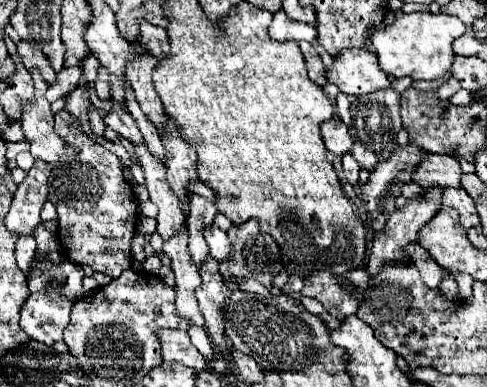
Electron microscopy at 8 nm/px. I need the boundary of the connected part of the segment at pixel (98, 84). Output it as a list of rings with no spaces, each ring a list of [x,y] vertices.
[[[98,69],[98,77],[94,81],[94,87],[96,87],[96,93],[100,99],[108,99],[110,97],[110,85],[108,85],[108,73],[106,69]]]

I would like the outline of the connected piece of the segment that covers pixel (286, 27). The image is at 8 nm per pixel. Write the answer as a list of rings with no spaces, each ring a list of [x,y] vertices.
[[[284,9],[274,13],[274,21],[268,27],[268,33],[274,41],[312,41],[316,39],[316,29],[312,25],[292,21]]]

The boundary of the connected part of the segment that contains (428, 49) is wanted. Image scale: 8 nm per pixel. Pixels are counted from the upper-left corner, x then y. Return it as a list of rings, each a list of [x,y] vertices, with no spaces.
[[[400,13],[392,25],[372,35],[380,67],[392,77],[412,77],[414,81],[436,81],[442,79],[454,59],[452,43],[464,33],[464,25],[454,15],[432,15],[432,13]]]

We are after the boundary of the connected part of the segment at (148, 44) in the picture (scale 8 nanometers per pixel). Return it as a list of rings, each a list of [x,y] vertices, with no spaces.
[[[142,19],[142,21],[140,21],[140,33],[142,33],[142,43],[144,43],[144,47],[146,47],[156,59],[162,59],[162,57],[168,57],[168,55],[170,55],[170,43],[168,43],[166,29],[156,27],[156,25],[150,25],[146,19]]]

